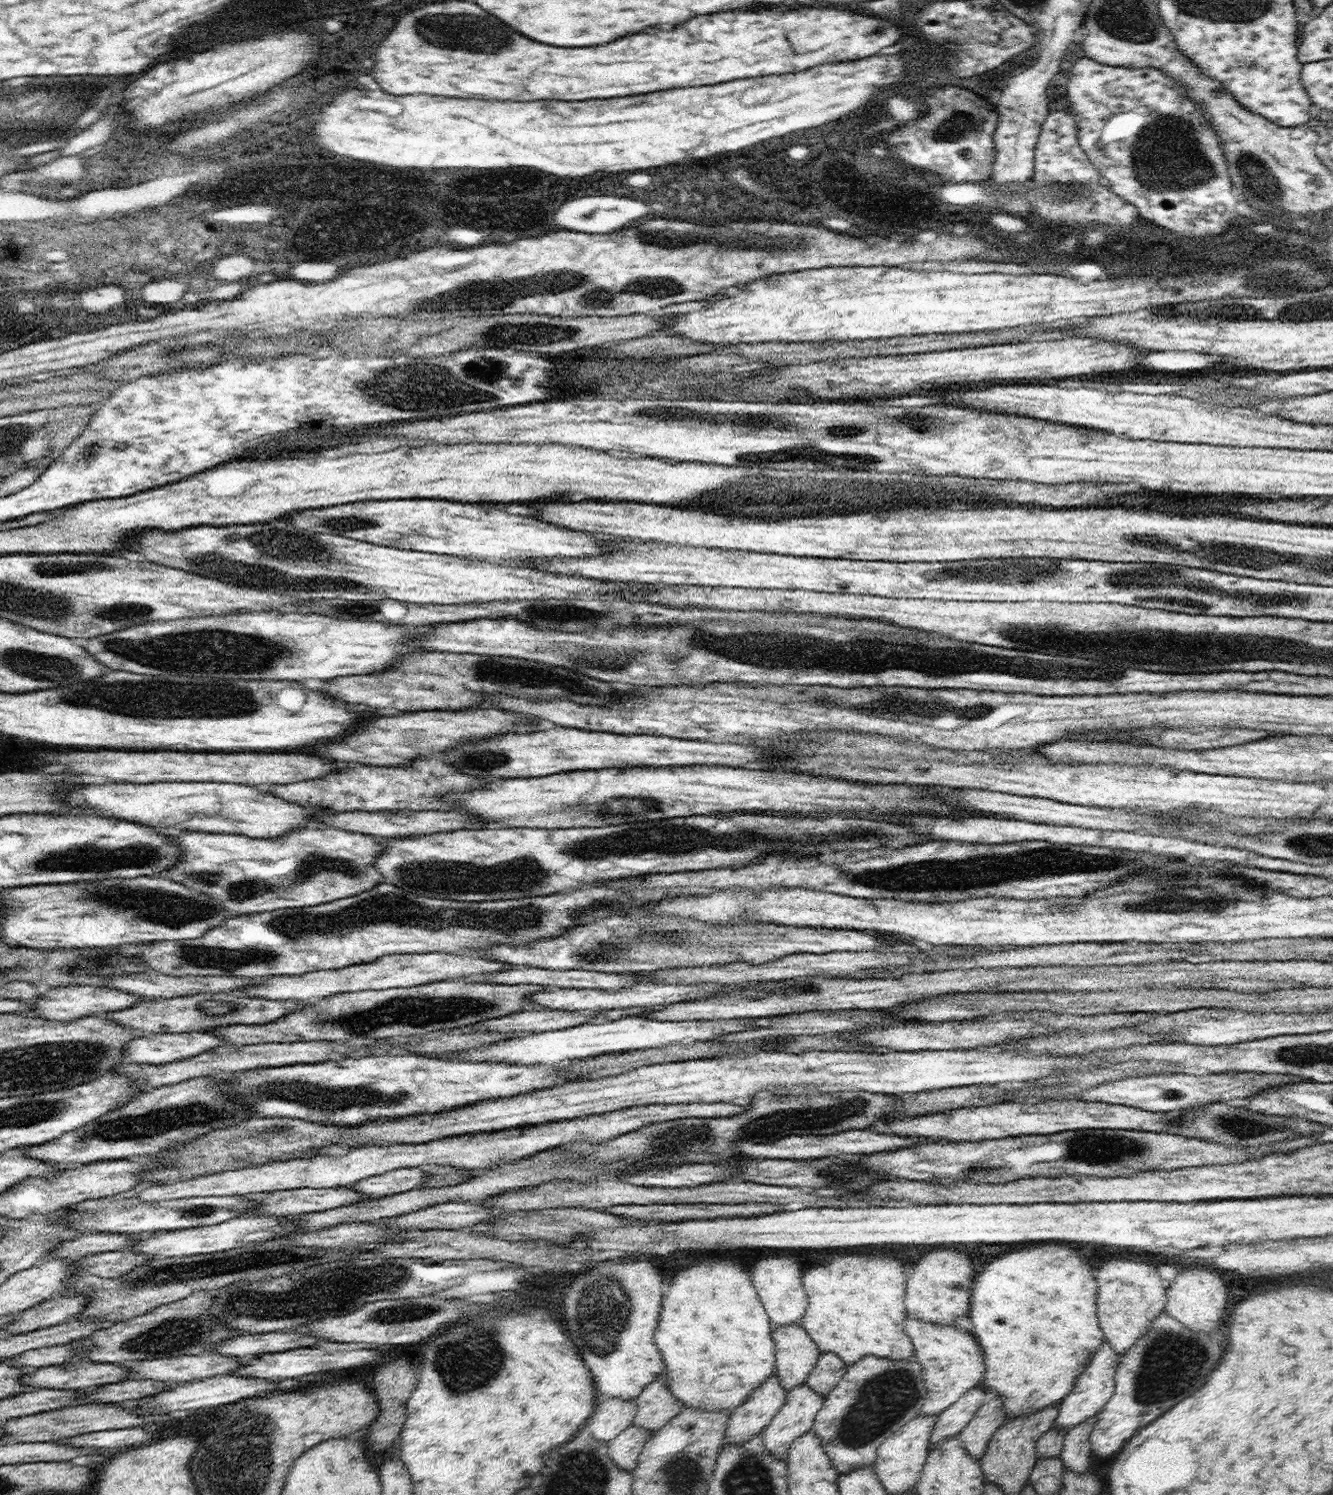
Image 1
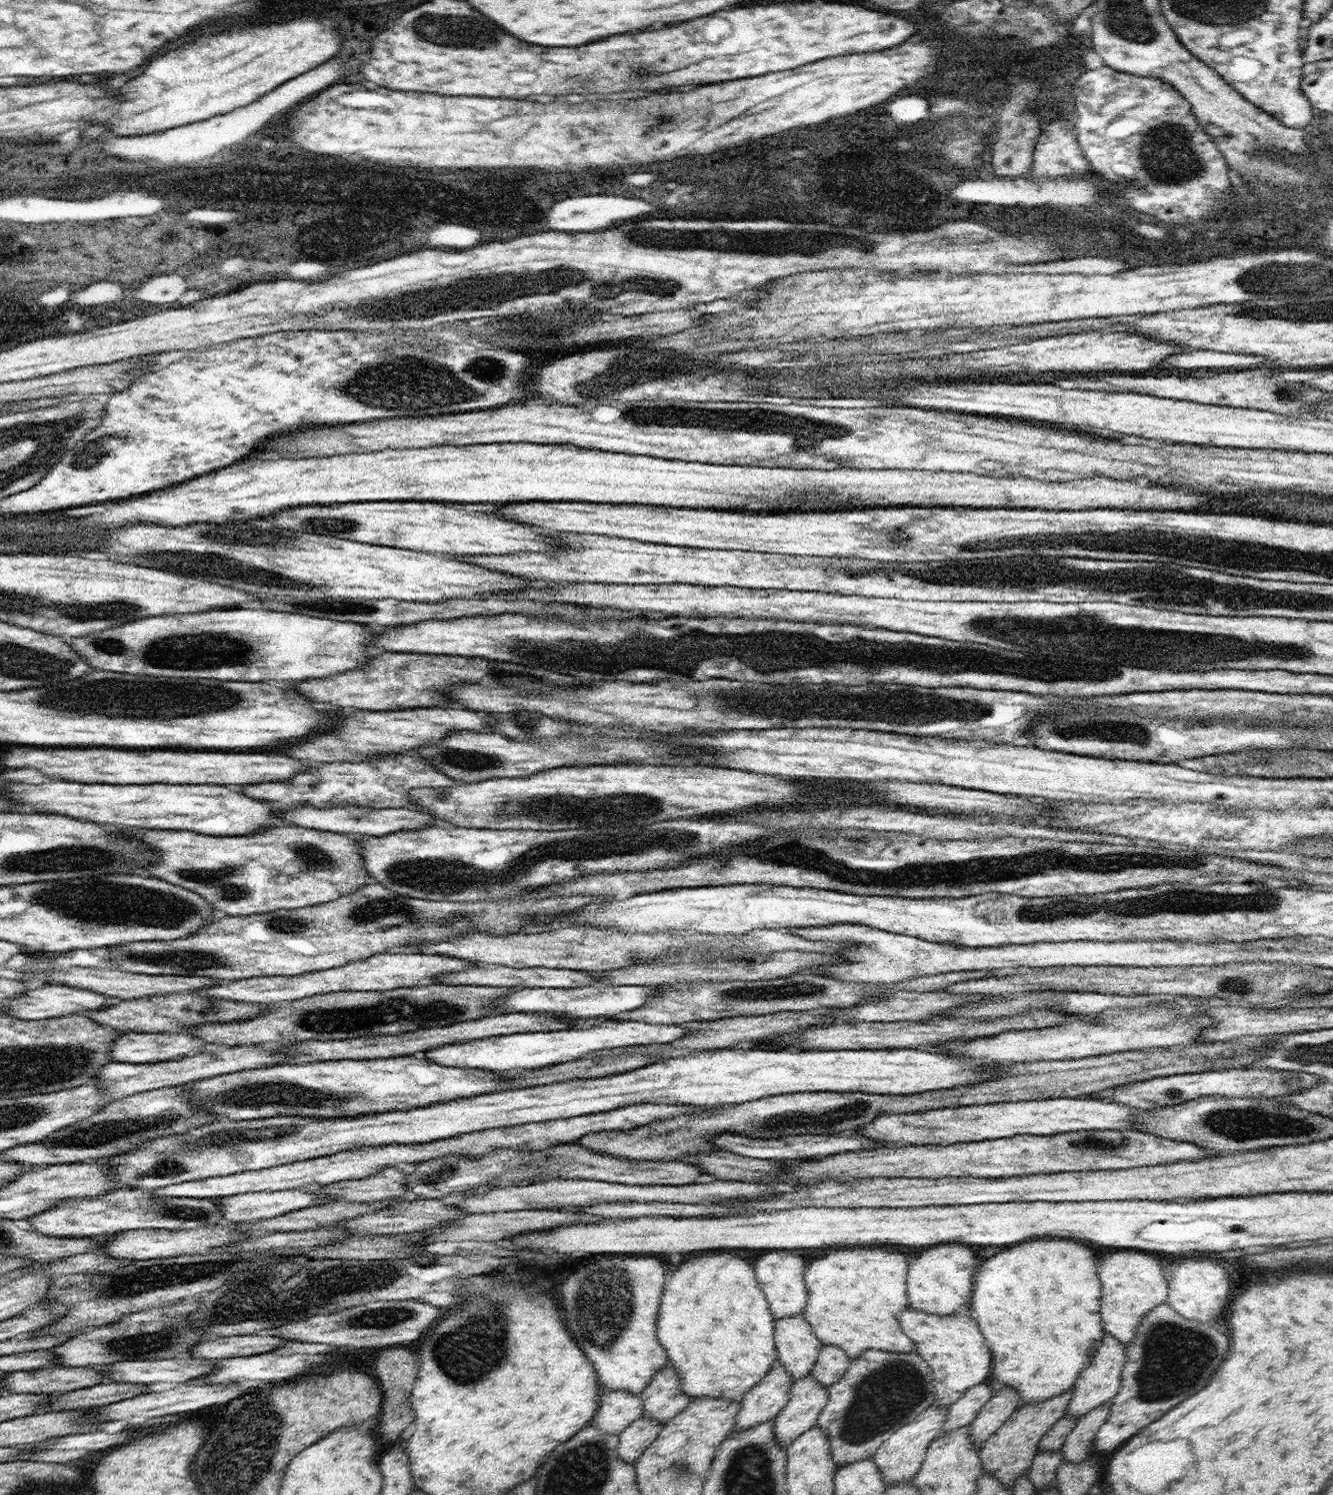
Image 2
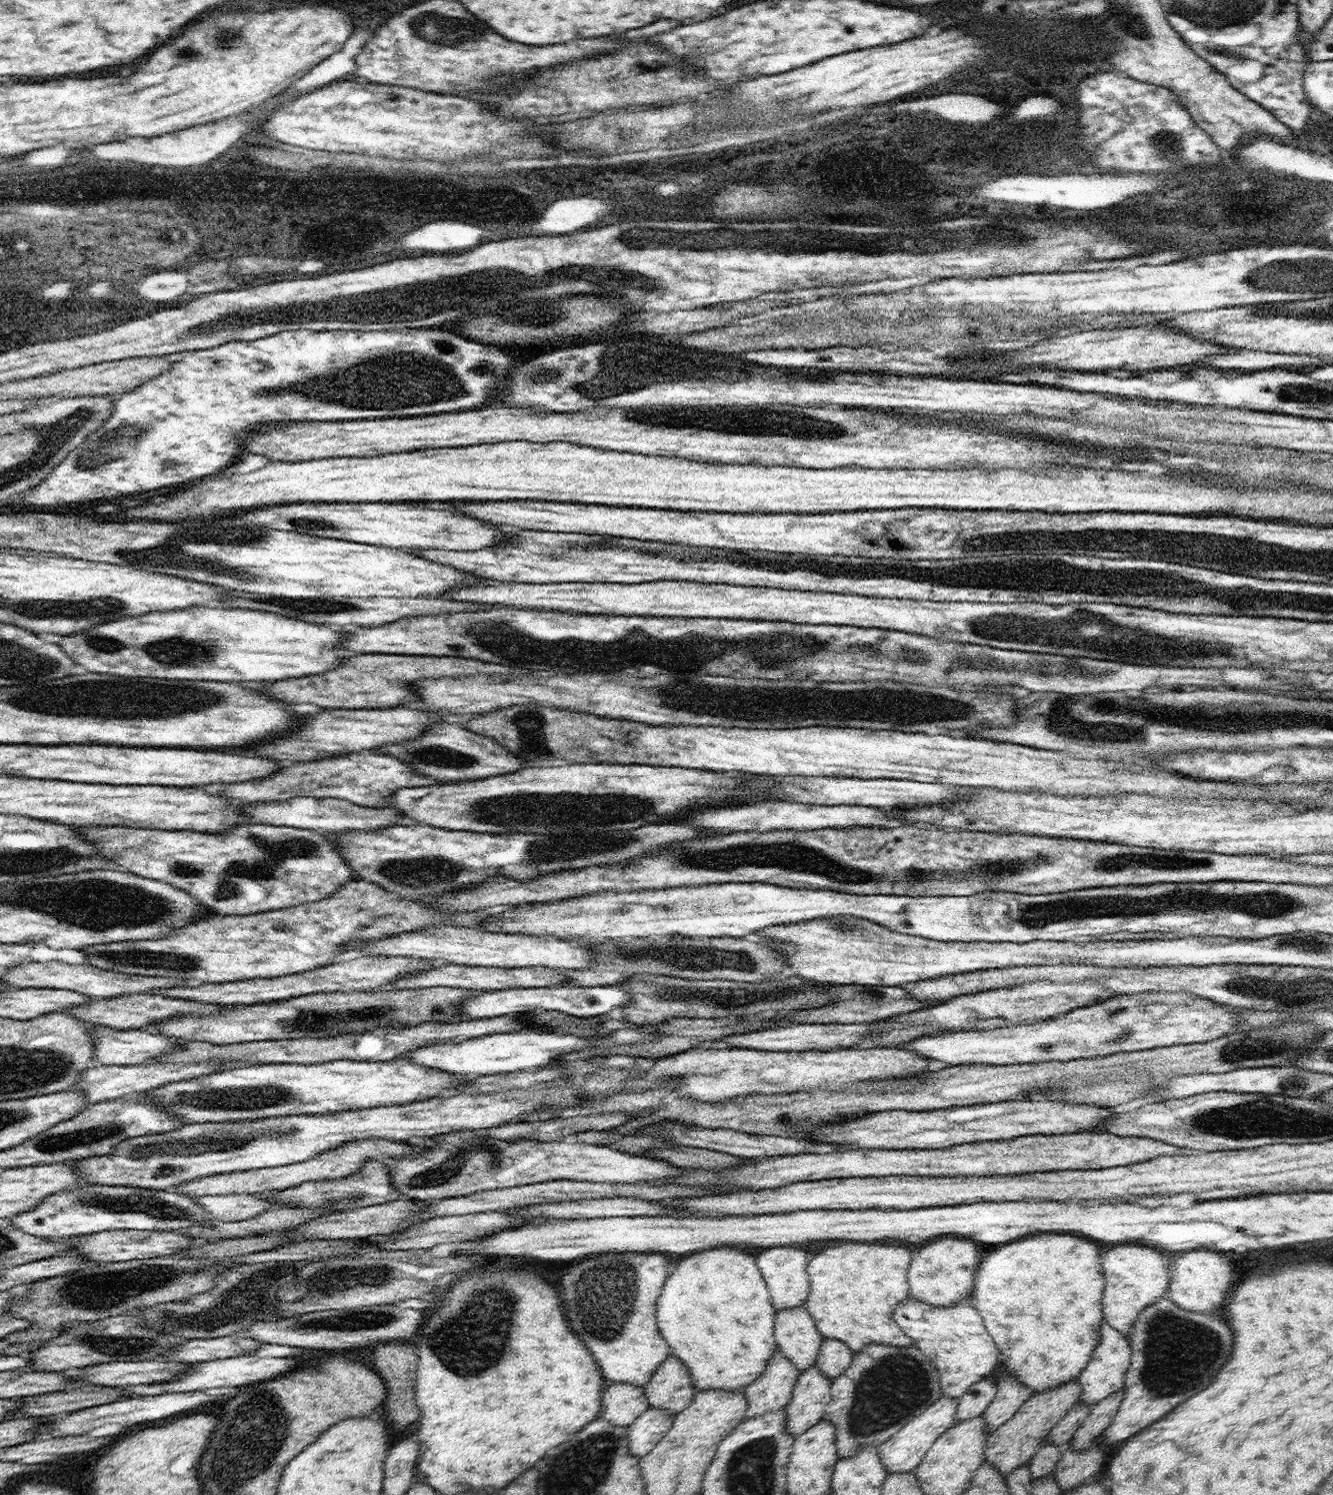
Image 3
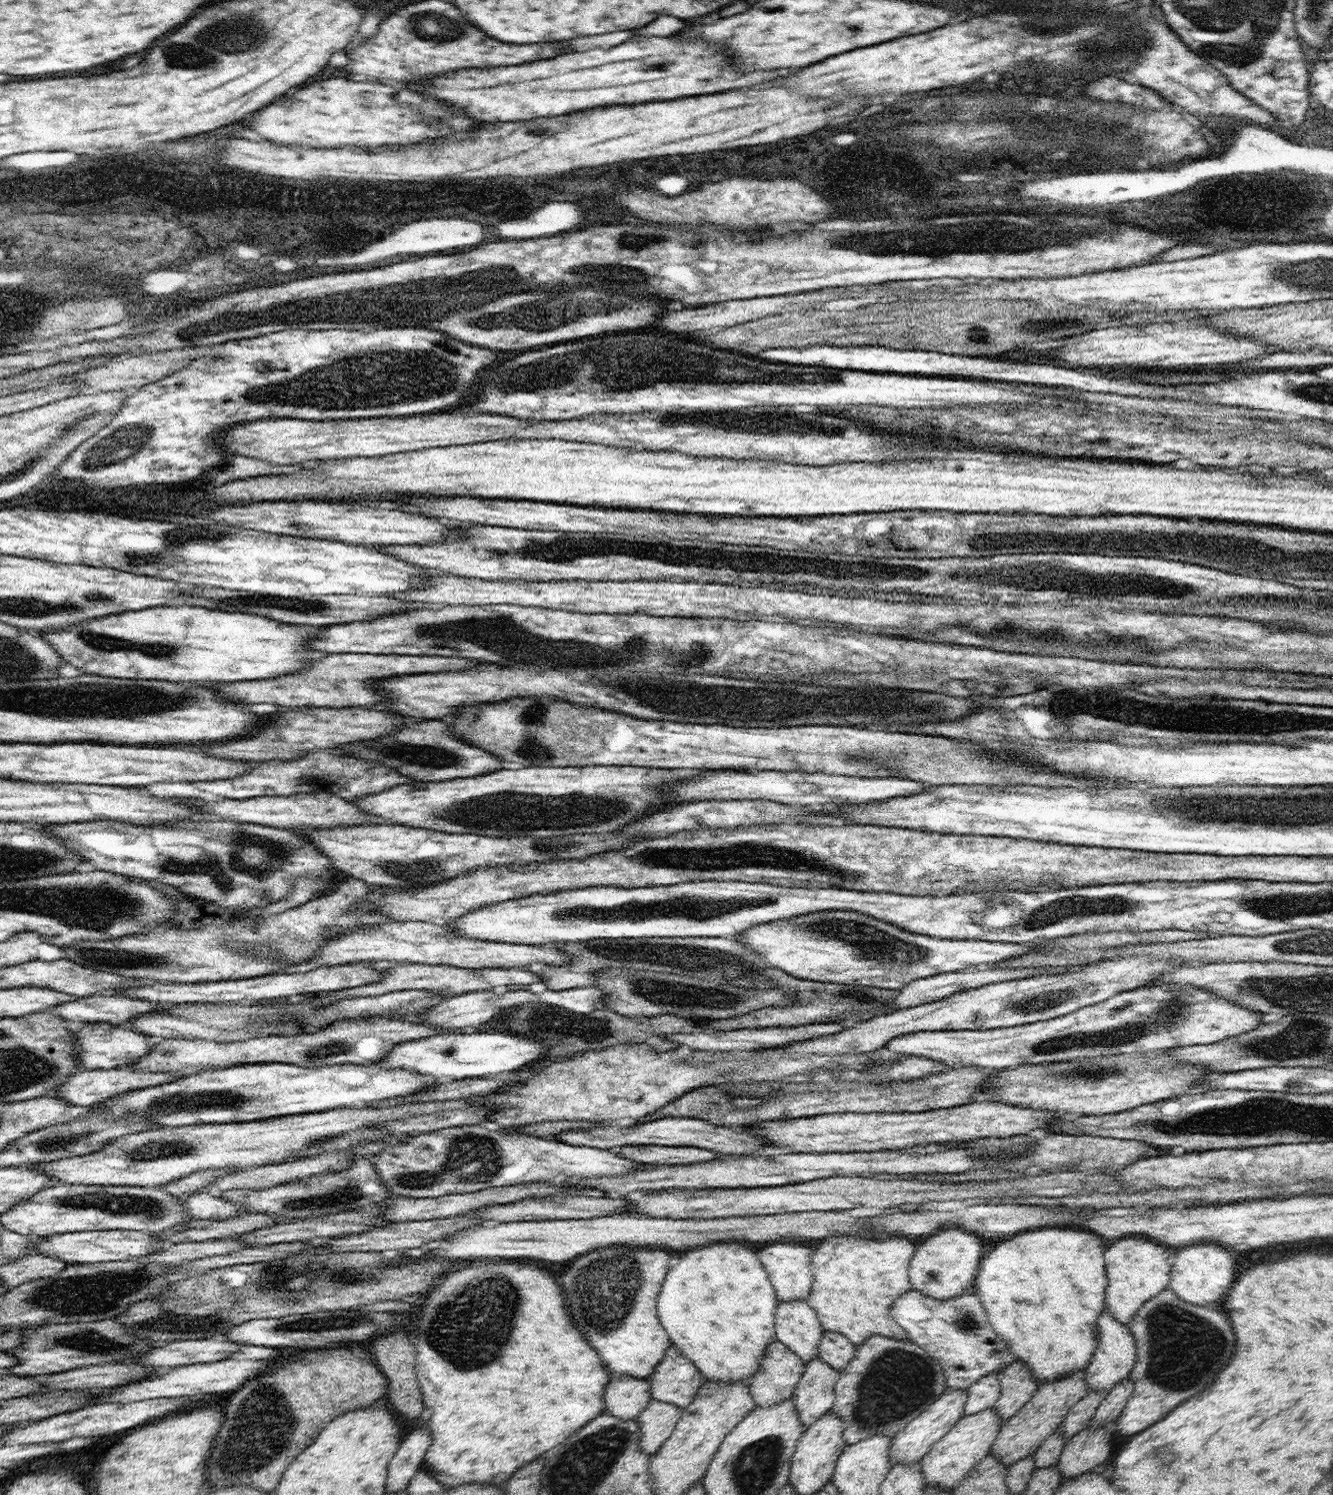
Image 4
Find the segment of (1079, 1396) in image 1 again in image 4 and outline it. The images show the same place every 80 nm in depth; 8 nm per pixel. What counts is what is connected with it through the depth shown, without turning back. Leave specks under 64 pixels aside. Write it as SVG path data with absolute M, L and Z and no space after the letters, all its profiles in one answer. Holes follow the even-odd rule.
M1108 1309L1102 1311L1098 1320L1100 1339L1086 1367L1085 1379L1090 1391L1109 1391L1121 1380L1129 1378L1137 1361L1137 1346L1129 1326L1120 1322Z

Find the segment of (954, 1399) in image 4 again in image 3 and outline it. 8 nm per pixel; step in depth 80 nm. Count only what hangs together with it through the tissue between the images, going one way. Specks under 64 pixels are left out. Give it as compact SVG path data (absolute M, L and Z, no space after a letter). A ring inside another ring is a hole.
M942 1397L936 1403L931 1404L920 1416L912 1422L905 1424L894 1436L879 1445L881 1463L888 1473L905 1473L914 1471L921 1463L928 1449L955 1424L956 1411L959 1399Z

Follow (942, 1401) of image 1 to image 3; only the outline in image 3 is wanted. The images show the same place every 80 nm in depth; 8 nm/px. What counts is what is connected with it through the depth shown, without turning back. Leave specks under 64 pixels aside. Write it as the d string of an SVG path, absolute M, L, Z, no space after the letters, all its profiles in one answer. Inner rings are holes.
M909 1296L904 1302L896 1306L893 1317L900 1330L913 1340L914 1346L919 1348L937 1368L943 1397L959 1399L975 1382L984 1380L986 1376L990 1376L994 1372L996 1366L1002 1364L1004 1356L994 1344L988 1330L984 1328L984 1321L979 1312L976 1312L976 1307L970 1298L949 1307L937 1307L922 1303L921 1300Z

